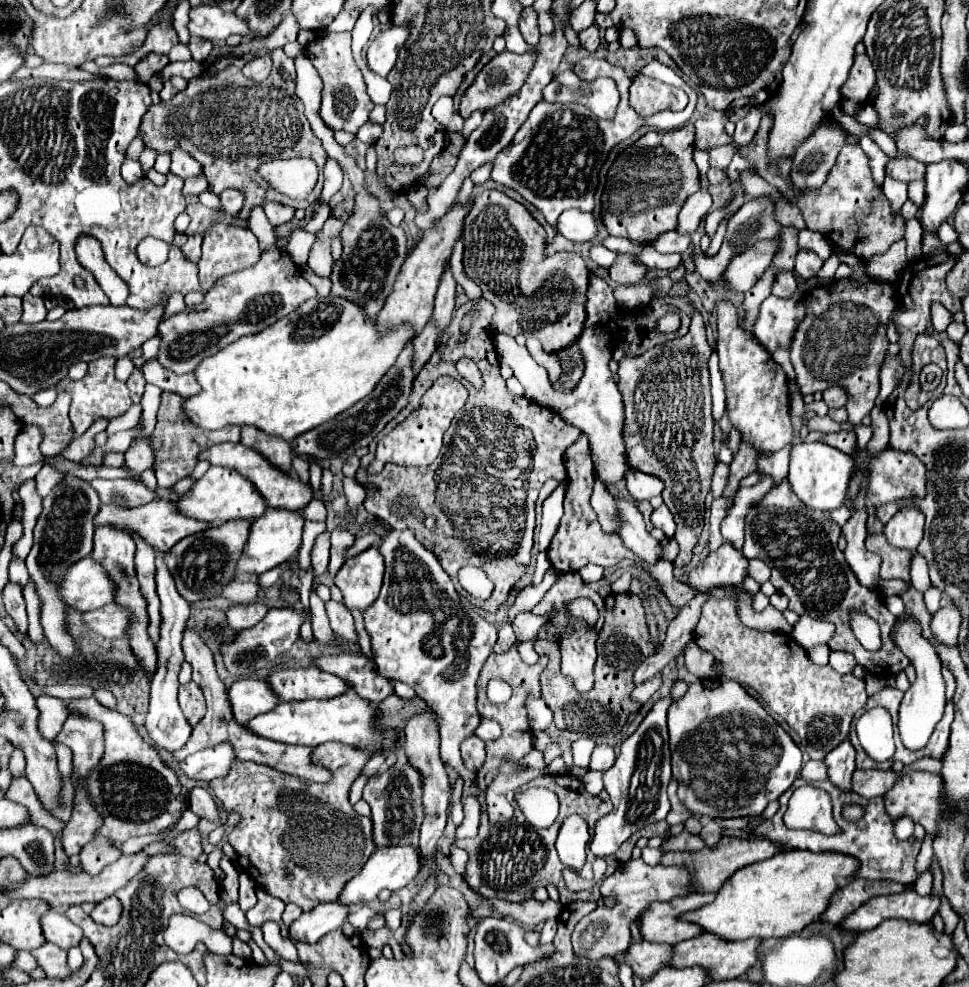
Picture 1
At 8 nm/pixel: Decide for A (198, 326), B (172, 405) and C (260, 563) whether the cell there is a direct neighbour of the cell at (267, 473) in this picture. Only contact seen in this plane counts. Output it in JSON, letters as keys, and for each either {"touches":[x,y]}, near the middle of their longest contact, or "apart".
{"A":"apart","B":{"touches":[216,444]},"C":{"touches":[285,509]}}

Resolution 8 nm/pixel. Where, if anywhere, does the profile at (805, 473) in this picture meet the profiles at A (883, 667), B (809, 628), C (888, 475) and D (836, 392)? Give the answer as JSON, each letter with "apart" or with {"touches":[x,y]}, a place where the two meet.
{"A":{"touches":[801,500]},"B":"apart","C":{"touches":[849,480]},"D":"apart"}

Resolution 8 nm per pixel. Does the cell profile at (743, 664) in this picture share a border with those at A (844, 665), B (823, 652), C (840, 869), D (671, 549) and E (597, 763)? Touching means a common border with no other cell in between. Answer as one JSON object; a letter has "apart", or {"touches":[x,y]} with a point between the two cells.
{"A":{"touches":[836,670]},"B":{"touches":[813,660]},"C":"apart","D":"apart","E":"apart"}

